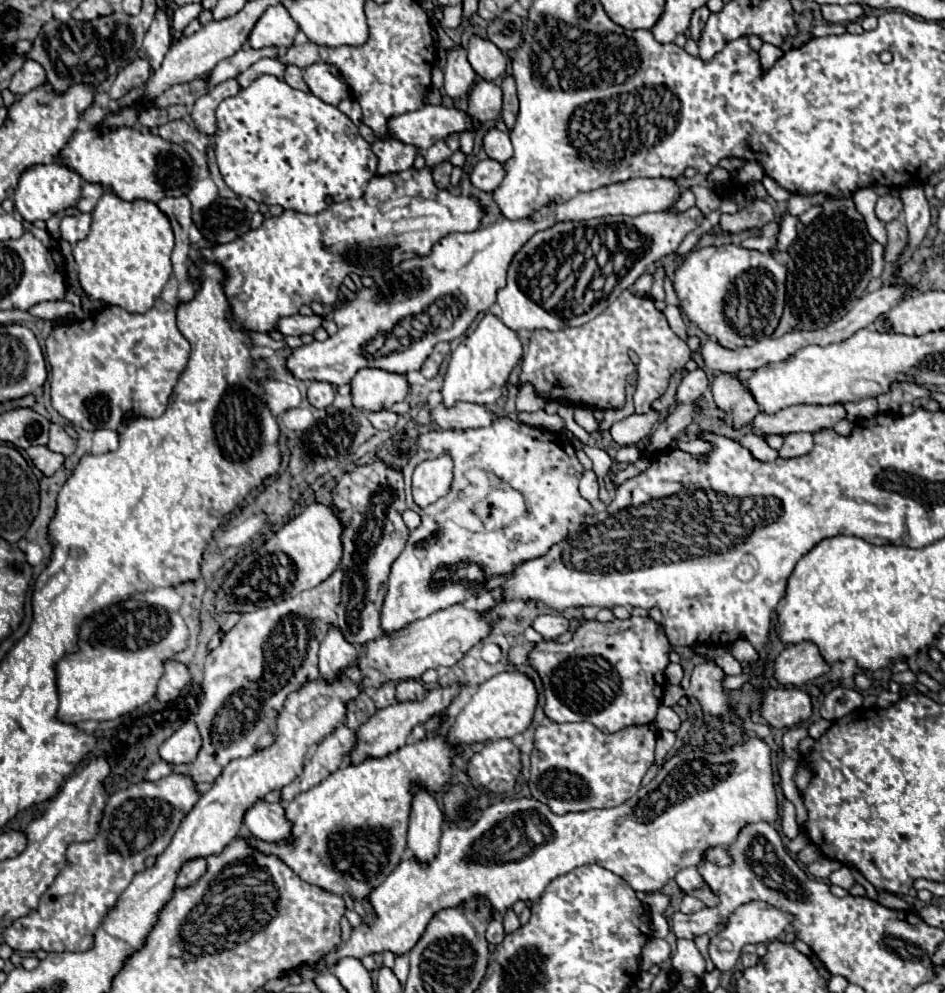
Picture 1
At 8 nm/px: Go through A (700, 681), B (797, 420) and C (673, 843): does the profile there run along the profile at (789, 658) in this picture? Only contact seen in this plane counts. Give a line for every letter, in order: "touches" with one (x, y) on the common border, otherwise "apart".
A: apart
B: apart
C: apart

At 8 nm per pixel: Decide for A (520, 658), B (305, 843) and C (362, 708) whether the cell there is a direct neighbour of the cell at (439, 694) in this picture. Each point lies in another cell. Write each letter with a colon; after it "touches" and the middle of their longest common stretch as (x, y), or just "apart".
A: apart
B: touches (377, 757)
C: touches (366, 721)

